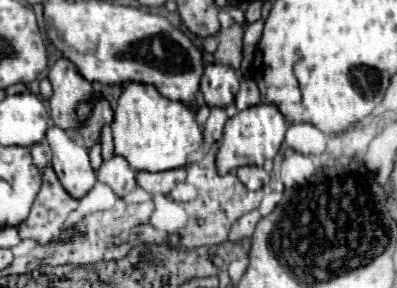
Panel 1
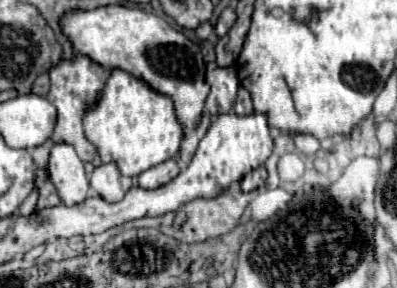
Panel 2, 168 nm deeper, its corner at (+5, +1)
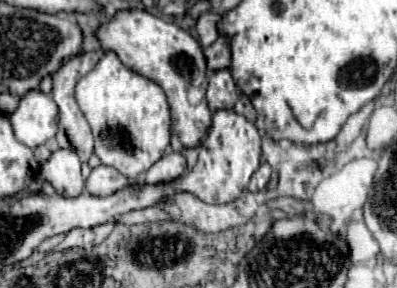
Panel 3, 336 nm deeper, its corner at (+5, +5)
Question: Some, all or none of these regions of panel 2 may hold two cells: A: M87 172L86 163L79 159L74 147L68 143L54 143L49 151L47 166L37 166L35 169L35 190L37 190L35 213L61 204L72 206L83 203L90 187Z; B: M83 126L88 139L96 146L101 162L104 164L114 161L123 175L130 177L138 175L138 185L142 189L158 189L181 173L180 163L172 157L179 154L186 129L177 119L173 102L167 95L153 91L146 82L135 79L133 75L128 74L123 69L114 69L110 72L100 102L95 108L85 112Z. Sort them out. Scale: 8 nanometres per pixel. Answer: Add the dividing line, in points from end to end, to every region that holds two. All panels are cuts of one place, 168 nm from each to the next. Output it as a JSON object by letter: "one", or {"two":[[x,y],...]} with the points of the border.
{"A":{"two":[[47,166],[48,176],[55,187],[59,199],[63,203]]},"B":{"two":[[171,159],[168,158],[150,166],[138,175]]}}

